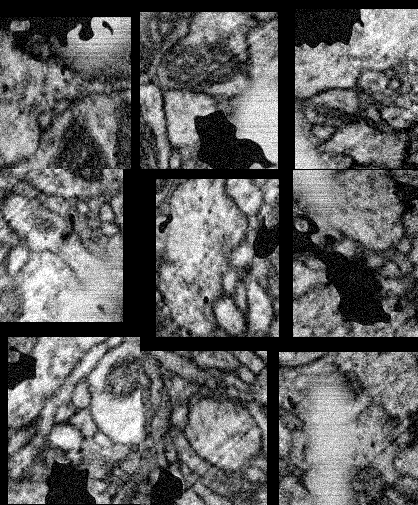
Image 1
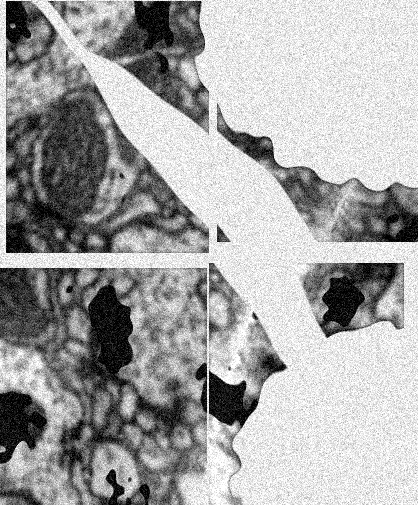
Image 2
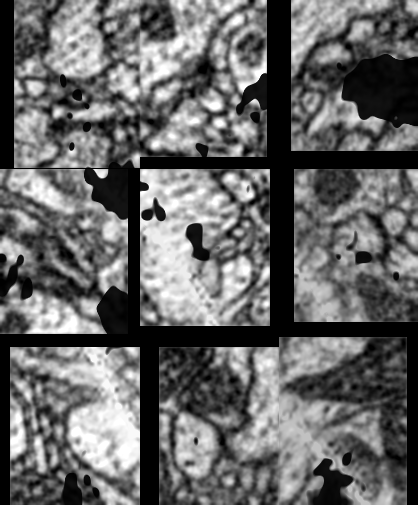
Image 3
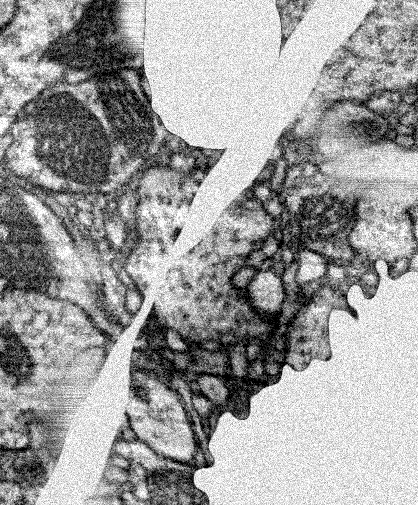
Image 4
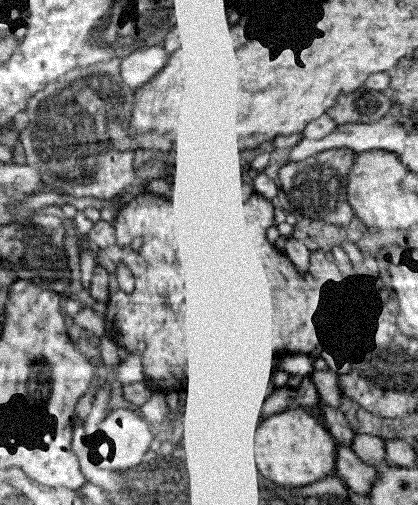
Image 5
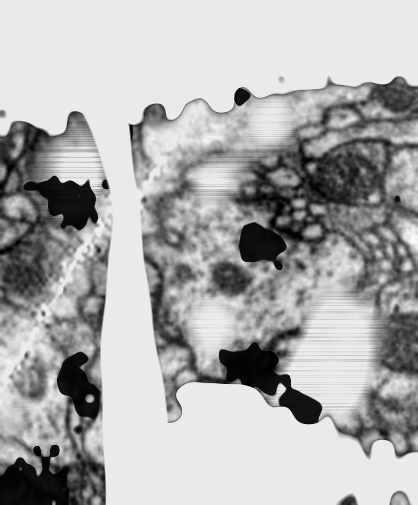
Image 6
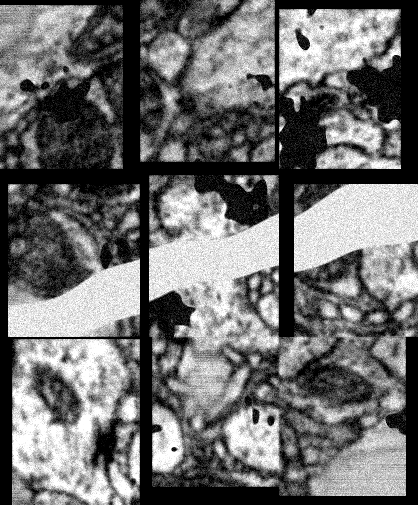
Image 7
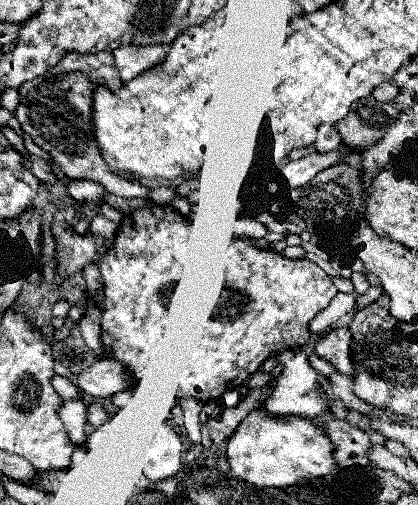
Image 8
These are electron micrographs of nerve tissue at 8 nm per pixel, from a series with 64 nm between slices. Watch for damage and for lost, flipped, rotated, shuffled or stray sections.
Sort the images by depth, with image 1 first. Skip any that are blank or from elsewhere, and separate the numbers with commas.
1, 3, 4, 7, 2, 5, 6, 8

